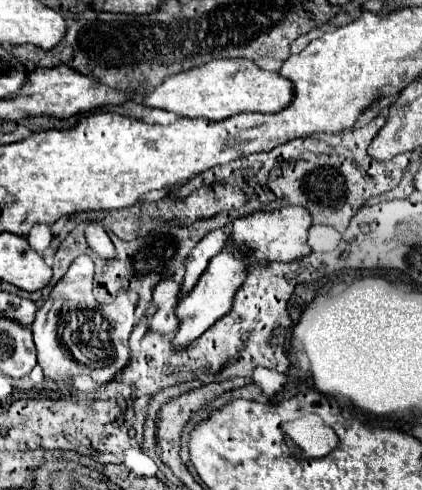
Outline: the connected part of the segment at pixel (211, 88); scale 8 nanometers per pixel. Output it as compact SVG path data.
M211 60L203 66L195 66L187 72L167 78L155 92L151 92L143 104L151 108L163 108L187 118L225 120L243 112L275 114L289 106L293 100L293 84L279 72L259 68L253 60Z

